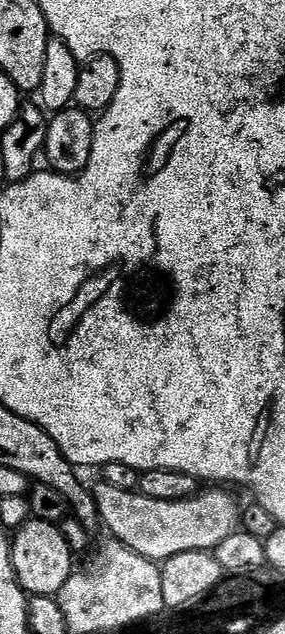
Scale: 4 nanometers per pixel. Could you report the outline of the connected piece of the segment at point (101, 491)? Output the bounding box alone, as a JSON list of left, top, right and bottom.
[92,483,240,563]

